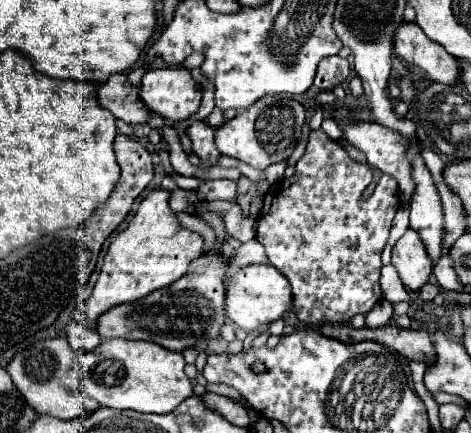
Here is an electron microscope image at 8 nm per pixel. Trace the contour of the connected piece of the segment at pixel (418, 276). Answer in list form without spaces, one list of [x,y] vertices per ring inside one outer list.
[[[407,230],[393,246],[391,264],[409,290],[419,290],[423,284],[427,284],[427,278],[433,272],[427,250],[413,230]]]

